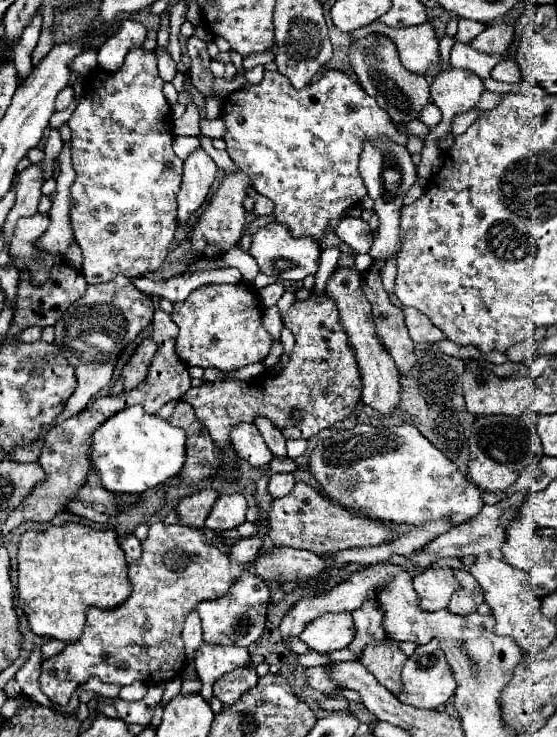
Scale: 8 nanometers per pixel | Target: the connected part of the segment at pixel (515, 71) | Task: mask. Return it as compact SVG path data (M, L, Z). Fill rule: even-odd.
M509 58L509 60L503 60L501 64L497 64L491 72L491 78L499 80L499 82L505 82L505 84L515 84L521 80L521 74L519 74L519 66L515 66L515 62Z

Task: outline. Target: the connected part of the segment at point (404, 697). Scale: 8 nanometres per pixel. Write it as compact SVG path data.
M431 640L429 644L423 644L423 646L417 646L415 654L403 664L403 670L401 670L401 692L397 694L397 698L403 702L403 704L409 704L413 708L429 708L429 710L435 710L439 706L443 706L455 692L457 688L457 682L443 658L443 652L439 648L439 642Z

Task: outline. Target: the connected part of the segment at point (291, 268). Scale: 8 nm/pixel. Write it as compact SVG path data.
M267 224L251 234L251 248L249 254L259 264L261 272L279 280L303 280L309 274L315 274L319 268L321 248L313 242L313 238L295 238L283 224Z

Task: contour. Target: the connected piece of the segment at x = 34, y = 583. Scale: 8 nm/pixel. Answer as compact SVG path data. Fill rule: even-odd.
M65 524L61 528L51 526L47 532L29 530L21 536L17 550L17 600L33 634L67 644L75 642L83 632L85 614L91 606L113 610L121 606L129 594L131 584L127 578L127 558L117 542L115 530L93 530L83 524Z

